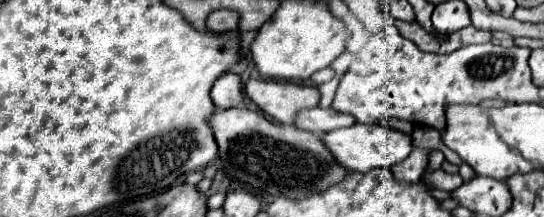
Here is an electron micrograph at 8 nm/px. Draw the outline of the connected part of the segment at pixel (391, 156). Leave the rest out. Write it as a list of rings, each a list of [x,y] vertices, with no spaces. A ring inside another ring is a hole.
[[[354,123],[352,127],[336,129],[322,135],[322,141],[338,165],[342,165],[346,171],[360,171],[360,173],[366,173],[376,167],[392,167],[404,161],[412,151],[412,139],[406,133],[396,131],[392,127],[384,127],[380,123],[376,125]]]

